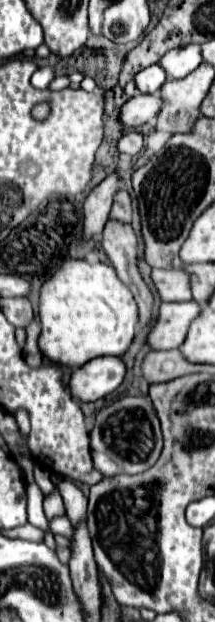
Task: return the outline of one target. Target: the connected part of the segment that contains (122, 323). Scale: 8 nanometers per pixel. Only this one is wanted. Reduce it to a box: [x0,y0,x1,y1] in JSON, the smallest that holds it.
[39,259,137,369]

